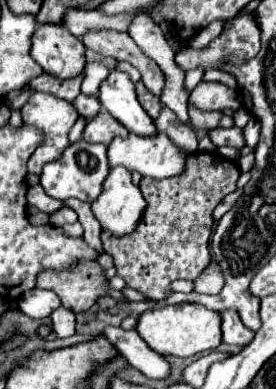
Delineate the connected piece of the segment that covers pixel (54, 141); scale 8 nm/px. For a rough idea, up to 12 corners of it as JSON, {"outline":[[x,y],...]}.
{"outline":[[42,94],[20,112],[42,134],[28,172],[56,160],[68,146],[78,112],[72,102]]}

